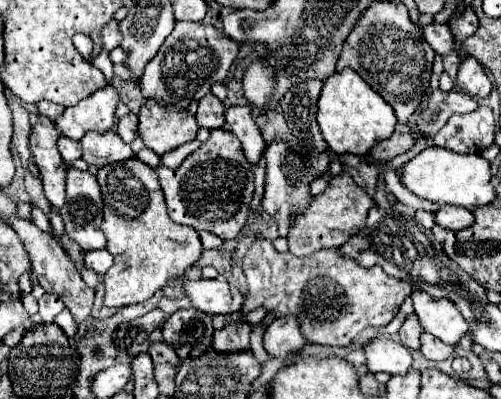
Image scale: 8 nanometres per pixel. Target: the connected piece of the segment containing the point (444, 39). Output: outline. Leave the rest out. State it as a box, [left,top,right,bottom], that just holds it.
[424,23,454,57]

